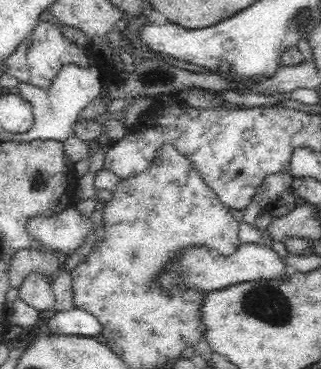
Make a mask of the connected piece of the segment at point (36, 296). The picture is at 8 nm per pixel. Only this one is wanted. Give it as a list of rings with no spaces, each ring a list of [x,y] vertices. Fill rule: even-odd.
[[[29,273],[19,288],[19,299],[38,313],[50,310],[55,302],[51,281],[42,273]]]

